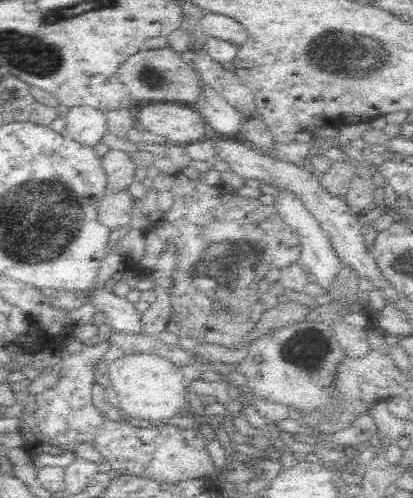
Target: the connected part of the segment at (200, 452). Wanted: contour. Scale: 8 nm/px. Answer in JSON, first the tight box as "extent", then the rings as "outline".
{"extent":[18,340,223,481],"outline":[[[68,340],[62,343],[61,350],[61,377],[46,388],[42,394],[36,397],[37,409],[34,412],[23,413],[23,420],[18,427],[18,432],[24,438],[23,448],[27,453],[34,451],[46,451],[50,454],[70,453],[77,444],[89,443],[98,450],[99,458],[110,462],[112,473],[130,473],[132,475],[152,475],[164,481],[179,481],[192,477],[204,478],[212,476],[216,479],[223,476],[223,471],[216,466],[212,454],[204,445],[204,437],[198,428],[185,430],[177,424],[168,426],[138,428],[128,422],[112,422],[101,410],[96,409],[91,401],[92,387],[96,370],[90,366],[94,362],[82,360],[82,348],[86,343],[79,340]]]}

